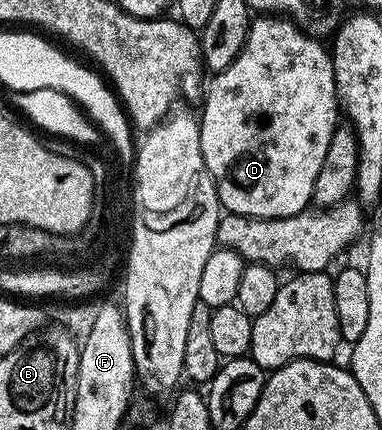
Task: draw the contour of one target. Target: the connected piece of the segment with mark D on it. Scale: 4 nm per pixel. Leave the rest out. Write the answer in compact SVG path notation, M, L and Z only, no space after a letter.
M256 16L251 19L246 36L246 44L242 52L221 74L211 79L208 95L204 98L204 115L199 115L200 143L202 144L202 160L206 160L206 168L216 185L221 207L229 214L241 214L251 218L289 218L295 214L303 214L309 209L314 192L314 180L318 180L318 172L322 168L322 160L326 160L326 148L330 148L330 136L334 136L338 125L338 103L336 101L336 85L334 84L334 68L329 47L319 38L313 38L305 30L294 25L284 16Z

